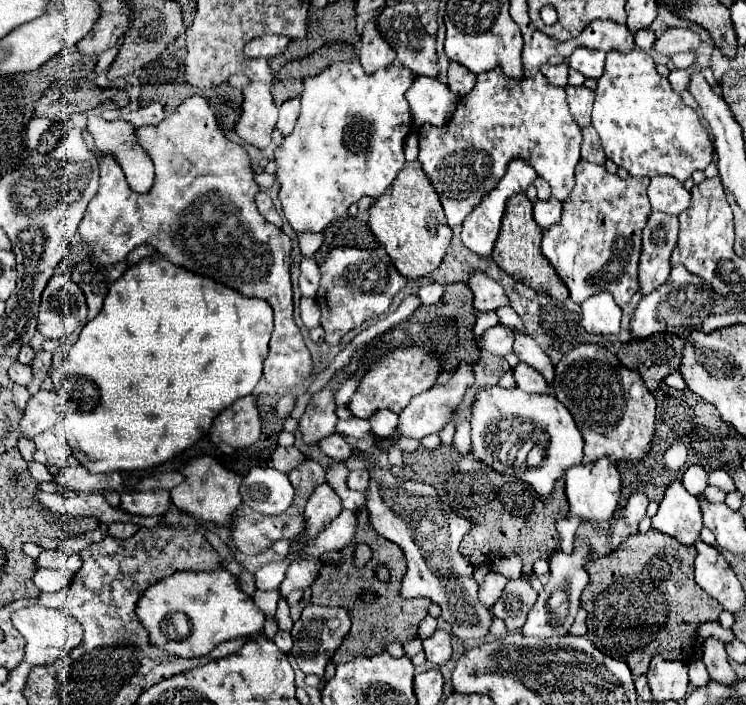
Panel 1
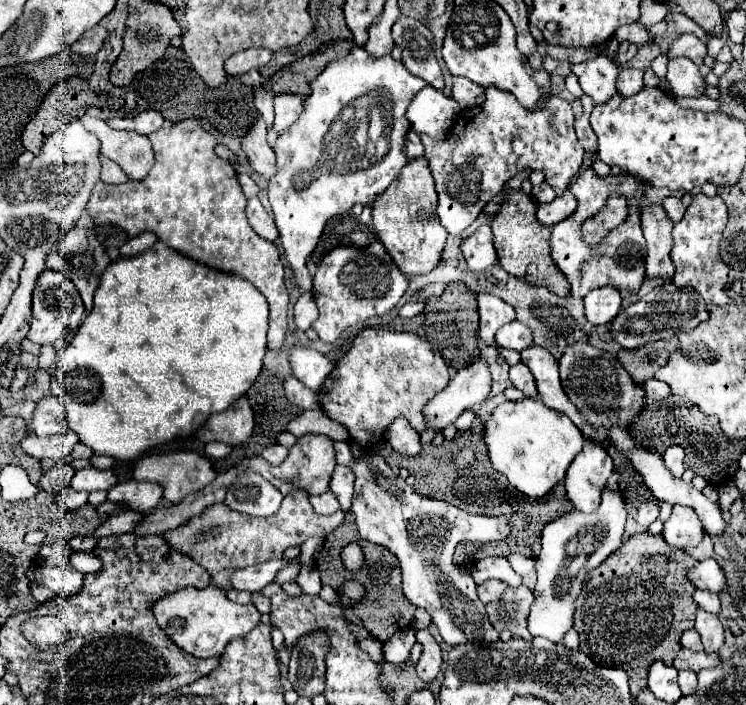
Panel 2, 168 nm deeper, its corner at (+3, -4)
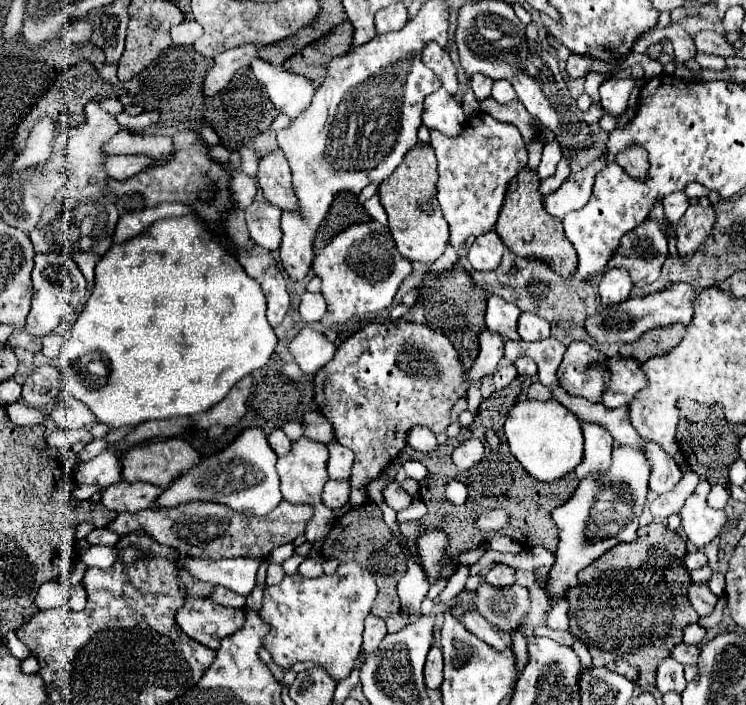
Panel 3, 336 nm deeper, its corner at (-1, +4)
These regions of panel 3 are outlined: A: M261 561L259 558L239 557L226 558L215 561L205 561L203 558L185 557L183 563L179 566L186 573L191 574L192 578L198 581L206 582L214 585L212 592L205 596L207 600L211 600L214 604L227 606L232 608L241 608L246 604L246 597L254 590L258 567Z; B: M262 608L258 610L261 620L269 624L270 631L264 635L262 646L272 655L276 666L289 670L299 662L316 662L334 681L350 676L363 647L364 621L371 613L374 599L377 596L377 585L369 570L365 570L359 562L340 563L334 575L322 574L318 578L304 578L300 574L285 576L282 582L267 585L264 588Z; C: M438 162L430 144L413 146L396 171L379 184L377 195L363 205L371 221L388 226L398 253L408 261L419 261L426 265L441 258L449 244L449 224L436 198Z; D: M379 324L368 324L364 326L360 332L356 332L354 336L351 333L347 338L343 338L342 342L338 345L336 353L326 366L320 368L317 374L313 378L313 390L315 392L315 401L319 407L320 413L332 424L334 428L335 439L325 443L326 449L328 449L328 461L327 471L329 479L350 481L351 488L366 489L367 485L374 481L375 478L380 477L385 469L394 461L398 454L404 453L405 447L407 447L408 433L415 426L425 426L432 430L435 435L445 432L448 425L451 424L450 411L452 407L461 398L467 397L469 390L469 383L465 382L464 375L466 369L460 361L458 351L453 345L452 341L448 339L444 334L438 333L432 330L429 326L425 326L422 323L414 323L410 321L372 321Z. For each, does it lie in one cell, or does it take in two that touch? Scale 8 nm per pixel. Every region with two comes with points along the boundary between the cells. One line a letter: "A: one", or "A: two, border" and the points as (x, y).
A: two, border (214, 585), (224, 585), (245, 597)
B: one
C: two, border (378, 194), (378, 199), (385, 211), (388, 225)
D: two, border (334, 439), (347, 447), (353, 454), (353, 462), (349, 473), (350, 480)

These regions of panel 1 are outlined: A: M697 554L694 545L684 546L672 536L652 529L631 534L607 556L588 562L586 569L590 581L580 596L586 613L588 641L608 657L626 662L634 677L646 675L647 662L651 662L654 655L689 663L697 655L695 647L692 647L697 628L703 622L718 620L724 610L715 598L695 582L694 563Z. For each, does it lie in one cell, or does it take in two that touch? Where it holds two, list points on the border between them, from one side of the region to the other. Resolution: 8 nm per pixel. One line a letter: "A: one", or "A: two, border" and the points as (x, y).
A: one

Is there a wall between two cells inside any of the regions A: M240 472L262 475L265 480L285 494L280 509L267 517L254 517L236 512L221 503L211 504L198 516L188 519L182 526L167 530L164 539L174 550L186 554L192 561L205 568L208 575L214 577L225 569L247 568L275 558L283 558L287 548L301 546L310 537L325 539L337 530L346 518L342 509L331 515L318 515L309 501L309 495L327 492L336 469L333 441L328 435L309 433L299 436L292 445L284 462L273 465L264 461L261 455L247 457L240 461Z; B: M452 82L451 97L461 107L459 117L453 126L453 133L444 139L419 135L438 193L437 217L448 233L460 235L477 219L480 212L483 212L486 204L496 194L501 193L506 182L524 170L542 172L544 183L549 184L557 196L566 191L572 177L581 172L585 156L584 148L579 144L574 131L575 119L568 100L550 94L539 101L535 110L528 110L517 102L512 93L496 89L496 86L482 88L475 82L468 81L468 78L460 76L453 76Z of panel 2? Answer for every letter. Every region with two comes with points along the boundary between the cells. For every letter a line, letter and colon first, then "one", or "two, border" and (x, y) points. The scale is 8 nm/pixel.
A: two, border (285, 495), (293, 488), (301, 488), (308, 495)
B: two, border (485, 88), (483, 90), (484, 97), (480, 103), (461, 109)

